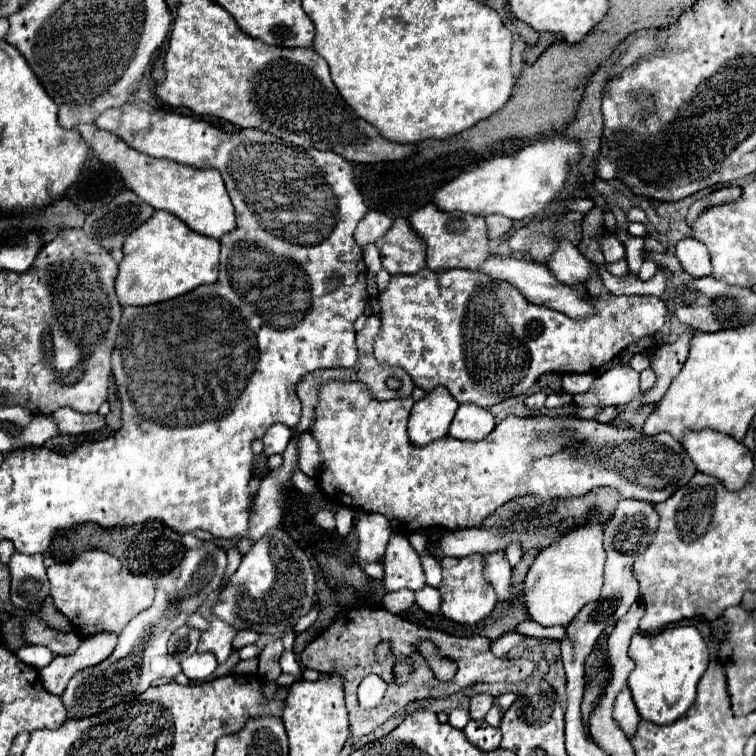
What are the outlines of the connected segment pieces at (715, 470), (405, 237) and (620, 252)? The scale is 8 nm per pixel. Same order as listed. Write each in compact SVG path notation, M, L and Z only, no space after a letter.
M712 429L688 431L688 433L684 433L682 445L688 451L688 455L692 457L692 461L696 461L698 471L716 477L718 481L722 481L722 485L728 487L728 491L740 491L746 485L746 481L750 479L750 475L754 473L754 463L752 463L750 451L742 443L732 439L730 435L724 435L724 433L718 433Z
M396 219L392 229L374 243L382 257L382 267L390 275L412 275L426 267L424 245L412 237L406 219Z
M604 231L602 239L600 239L600 249L602 249L606 261L618 261L618 259L622 259L626 255L622 243L618 241L618 237L608 233L608 231Z

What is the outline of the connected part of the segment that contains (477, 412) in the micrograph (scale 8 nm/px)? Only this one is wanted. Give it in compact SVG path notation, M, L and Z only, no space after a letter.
M464 403L458 407L454 421L450 425L448 435L452 439L464 439L464 441L482 441L492 429L496 427L494 415L478 405Z

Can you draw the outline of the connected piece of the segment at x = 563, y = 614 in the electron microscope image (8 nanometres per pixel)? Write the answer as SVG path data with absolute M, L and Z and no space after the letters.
M584 525L584 529L574 529L572 533L564 535L560 541L538 553L524 579L526 591L522 599L532 621L542 627L566 627L586 603L600 597L606 563L602 539L604 533L600 525Z

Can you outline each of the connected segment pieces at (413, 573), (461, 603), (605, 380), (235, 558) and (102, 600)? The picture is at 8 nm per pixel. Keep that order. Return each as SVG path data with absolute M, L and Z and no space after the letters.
M394 533L384 555L384 587L386 591L412 589L426 585L422 563L404 535Z
M470 557L464 561L440 561L442 565L442 585L438 587L442 593L442 613L454 623L478 623L484 617L490 615L494 605L498 603L494 589L490 583L486 583L482 571L484 571L484 557Z
M614 365L612 369L600 373L586 393L574 395L574 405L578 407L624 407L640 395L640 375L628 365Z
M232 547L232 549L228 549L228 569L226 569L226 575L224 575L224 581L228 581L228 577L238 569L238 565L240 565L240 559L242 559L242 555L238 553L238 549L236 547Z
M98 549L82 553L74 563L56 563L48 567L48 579L54 605L70 619L80 637L92 637L104 631L122 633L126 623L154 601L156 591L154 579L130 573L116 557Z

